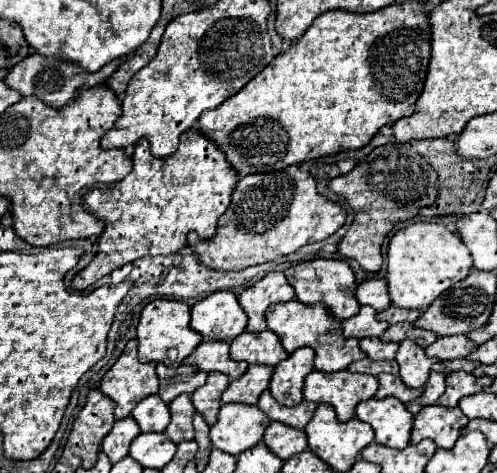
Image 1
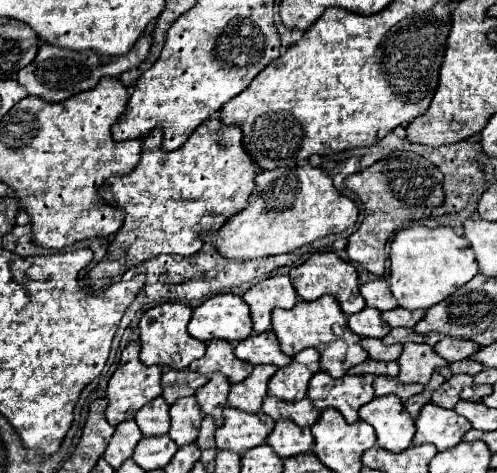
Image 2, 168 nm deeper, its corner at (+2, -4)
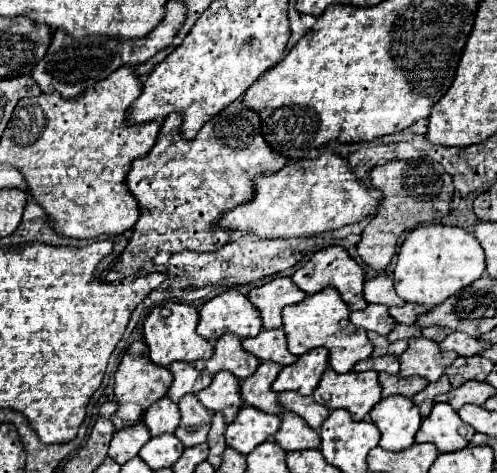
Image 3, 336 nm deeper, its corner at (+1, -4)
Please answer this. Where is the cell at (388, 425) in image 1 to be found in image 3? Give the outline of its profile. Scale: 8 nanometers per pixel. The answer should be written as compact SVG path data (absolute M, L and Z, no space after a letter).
M406 396L382 398L370 412L370 420L380 428L380 448L406 450L414 444L420 428L420 408Z

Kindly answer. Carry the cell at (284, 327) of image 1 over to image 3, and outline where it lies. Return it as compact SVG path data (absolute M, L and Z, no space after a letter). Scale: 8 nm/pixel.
M332 286L324 288L318 294L308 296L306 300L286 306L282 310L282 318L284 318L284 332L288 336L288 348L292 354L300 356L306 354L312 348L324 346L330 352L330 366L344 374L350 372L352 366L360 360L366 360L372 354L372 344L366 336L366 330L356 328L354 324L350 324L348 320L350 308L346 306L346 302L340 298L340 292L334 290Z

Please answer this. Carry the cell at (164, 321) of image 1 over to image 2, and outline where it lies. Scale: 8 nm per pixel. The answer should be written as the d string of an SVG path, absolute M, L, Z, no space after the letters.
M167 302L167 304L159 304L151 310L147 310L139 322L139 330L141 330L141 362L151 366L169 366L175 370L187 368L193 360L201 358L205 354L205 342L195 340L189 332L187 332L187 324L191 320L191 308L185 304L177 304L177 302Z

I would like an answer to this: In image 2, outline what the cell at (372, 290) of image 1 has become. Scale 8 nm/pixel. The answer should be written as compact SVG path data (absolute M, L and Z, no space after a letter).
M371 280L367 284L361 286L361 296L365 298L367 306L373 306L381 312L385 310L393 310L397 306L397 302L393 300L393 294L389 292L389 286L385 280Z

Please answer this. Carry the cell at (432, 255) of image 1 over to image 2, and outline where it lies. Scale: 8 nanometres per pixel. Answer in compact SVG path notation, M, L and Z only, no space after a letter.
M415 224L411 228L399 230L391 242L391 270L389 288L401 308L407 310L427 310L433 304L445 300L457 288L467 284L477 272L477 260L463 236L457 236L453 228L427 228Z

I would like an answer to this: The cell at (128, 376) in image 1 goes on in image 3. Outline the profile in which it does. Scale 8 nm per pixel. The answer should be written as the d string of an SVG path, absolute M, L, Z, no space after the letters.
M134 342L130 350L124 354L116 376L114 376L114 394L118 398L118 410L112 414L112 424L116 430L130 428L132 424L140 422L144 412L154 404L156 400L164 398L168 388L172 384L172 374L168 368L162 368L150 360L150 350L144 342Z

